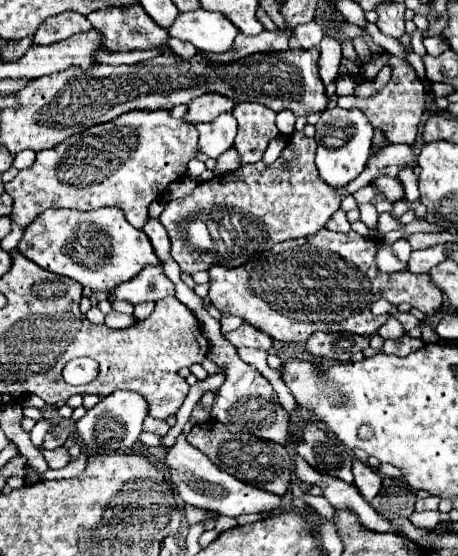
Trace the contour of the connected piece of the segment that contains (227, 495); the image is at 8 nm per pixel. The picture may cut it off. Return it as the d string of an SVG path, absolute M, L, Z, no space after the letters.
M181 433L175 439L175 445L167 449L165 469L167 469L167 475L171 477L171 483L179 491L179 497L185 503L201 507L201 509L213 509L219 515L239 517L239 515L245 515L245 513L257 513L257 509L277 511L279 505L281 505L279 495L273 495L273 493L261 491L257 487L251 487L251 485L235 479L233 475L217 469L203 451L199 451L193 445L187 443L185 433Z

